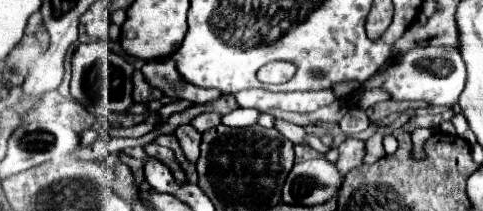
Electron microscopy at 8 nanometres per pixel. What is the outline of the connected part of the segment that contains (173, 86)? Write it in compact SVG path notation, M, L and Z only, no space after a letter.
M171 57L147 61L141 67L141 73L147 79L147 83L161 89L171 99L187 99L191 103L211 103L217 97L221 97L219 89L203 89L203 87L195 87L195 85L187 83L177 73L175 61Z

